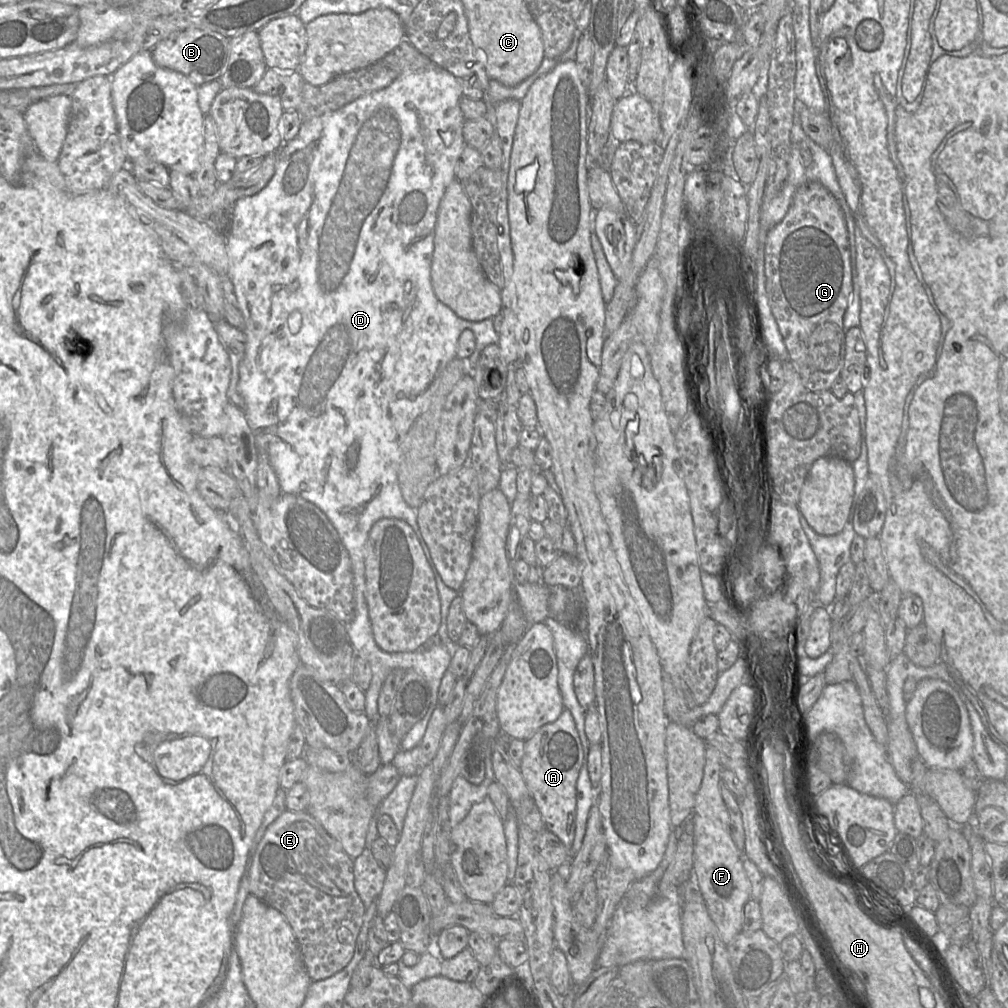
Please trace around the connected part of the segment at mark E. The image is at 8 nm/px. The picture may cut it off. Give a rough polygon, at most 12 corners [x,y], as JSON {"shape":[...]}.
{"shape":[[286,809],[250,894],[293,930],[312,981],[353,958],[366,907],[353,859]]}

